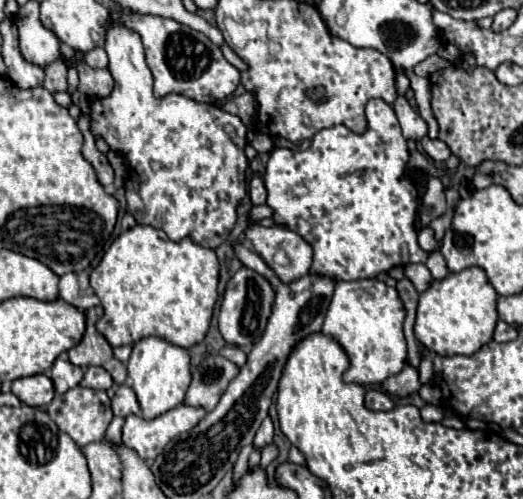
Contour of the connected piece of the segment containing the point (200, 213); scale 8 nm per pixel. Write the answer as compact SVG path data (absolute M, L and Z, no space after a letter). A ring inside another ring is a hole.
M114 18L106 20L104 50L110 58L108 70L116 84L106 98L92 98L88 102L90 114L84 116L90 120L90 132L94 138L102 138L128 164L128 180L124 186L128 200L126 210L136 218L138 224L160 228L176 242L190 236L194 242L206 248L218 248L234 228L236 208L246 196L246 124L216 104L194 102L178 94L156 98L152 94L152 74L144 60L142 40L138 34L134 34L134 30Z

